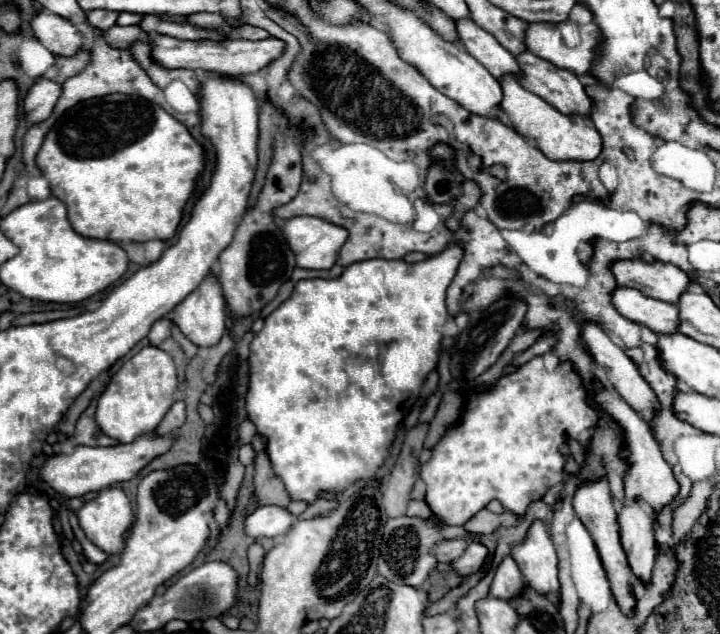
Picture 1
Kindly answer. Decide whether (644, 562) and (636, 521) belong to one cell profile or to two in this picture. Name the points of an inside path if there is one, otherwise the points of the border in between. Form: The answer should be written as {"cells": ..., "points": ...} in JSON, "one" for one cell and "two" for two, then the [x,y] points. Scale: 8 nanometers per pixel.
{"cells":"one","points":[[640,542]]}

